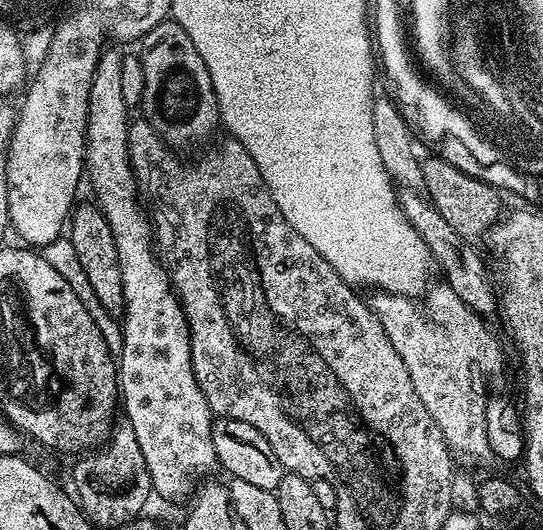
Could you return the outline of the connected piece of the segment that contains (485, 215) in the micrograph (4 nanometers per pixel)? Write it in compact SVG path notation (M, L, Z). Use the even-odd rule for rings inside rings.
M436 155L422 162L425 193L436 211L446 223L457 231L461 239L470 243L477 242L479 236L486 234L495 224L499 213L500 190L494 184L487 184L481 178L471 177L459 170L451 161ZM499 213L499 214L498 214Z

